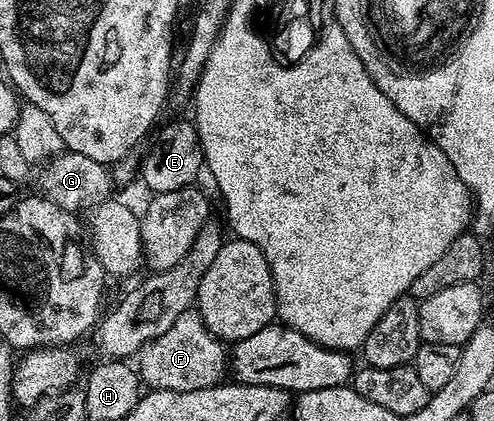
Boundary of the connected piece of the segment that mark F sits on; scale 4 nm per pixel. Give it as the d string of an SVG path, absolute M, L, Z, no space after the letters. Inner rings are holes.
M193 309L182 313L182 317L178 317L178 321L174 321L166 333L162 333L162 337L150 341L141 349L138 374L141 384L153 391L193 391L215 387L225 378L229 363L225 344L212 336L200 312Z

